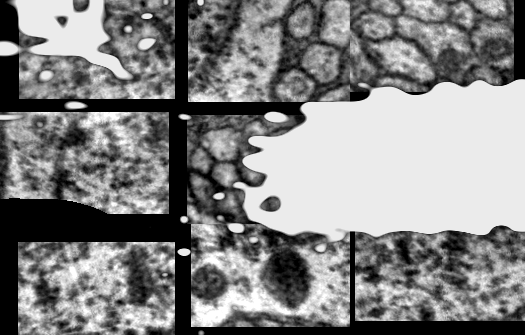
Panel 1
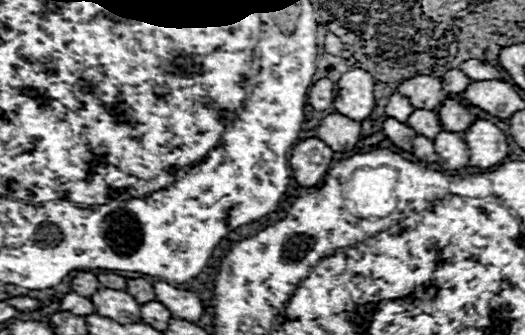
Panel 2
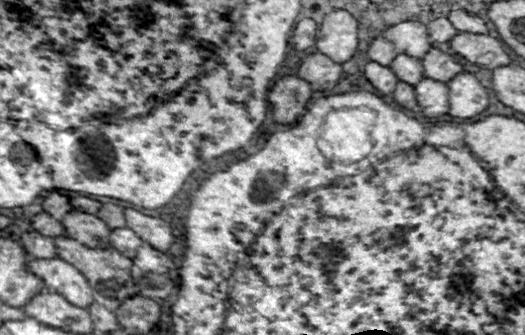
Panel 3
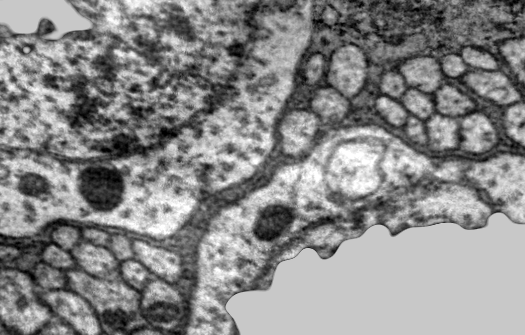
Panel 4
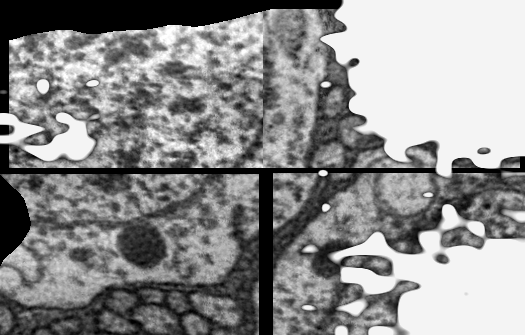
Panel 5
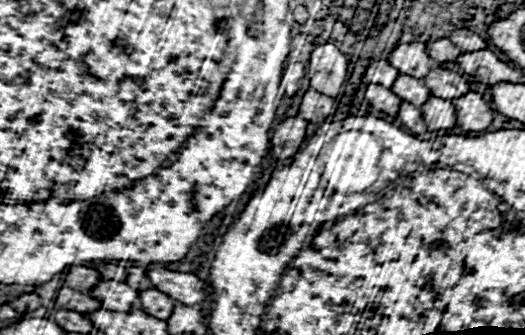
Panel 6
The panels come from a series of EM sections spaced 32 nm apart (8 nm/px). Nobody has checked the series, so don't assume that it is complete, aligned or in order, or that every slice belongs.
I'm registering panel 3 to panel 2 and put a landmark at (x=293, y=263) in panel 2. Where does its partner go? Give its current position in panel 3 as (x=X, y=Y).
(x=264, y=199)

